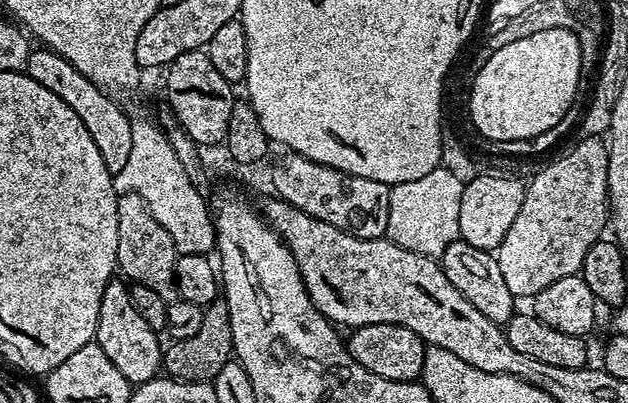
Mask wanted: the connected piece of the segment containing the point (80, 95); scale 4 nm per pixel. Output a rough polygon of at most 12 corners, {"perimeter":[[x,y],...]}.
{"perimeter":[[29,51],[24,73],[55,92],[91,132],[103,164],[123,172],[130,115],[75,64]]}

